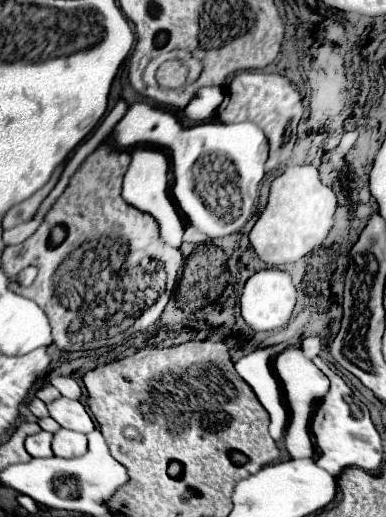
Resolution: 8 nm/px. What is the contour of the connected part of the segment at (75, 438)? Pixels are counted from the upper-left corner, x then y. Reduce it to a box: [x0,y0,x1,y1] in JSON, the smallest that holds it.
[52,428,88,458]

